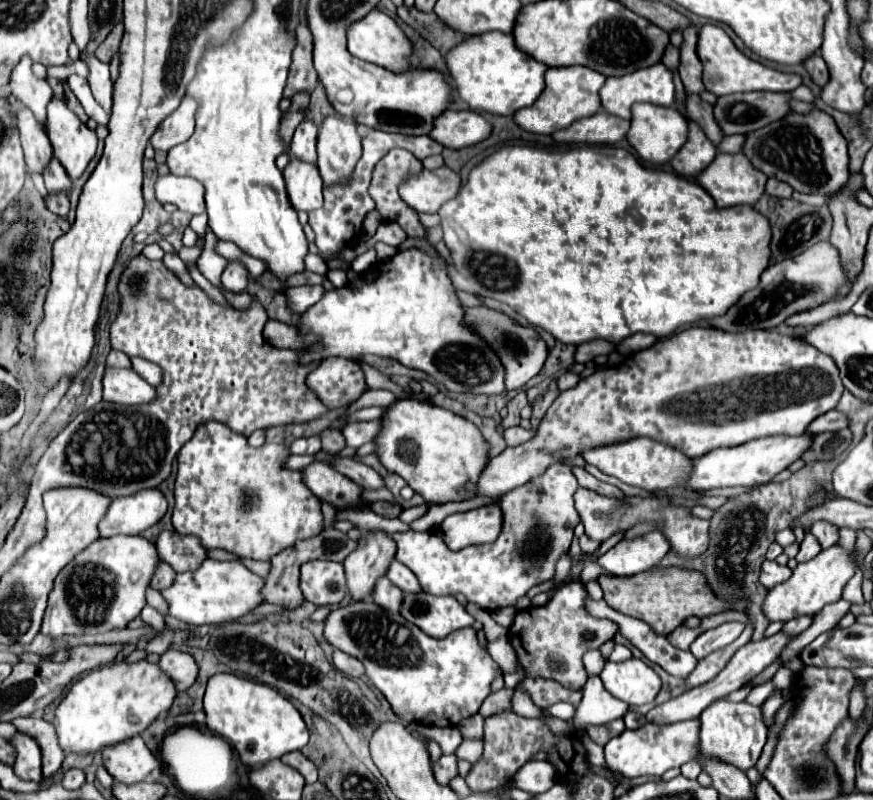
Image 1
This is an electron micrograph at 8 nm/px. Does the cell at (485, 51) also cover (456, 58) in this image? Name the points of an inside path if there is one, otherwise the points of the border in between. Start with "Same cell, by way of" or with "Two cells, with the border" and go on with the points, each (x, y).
Same cell, by way of (470, 54)

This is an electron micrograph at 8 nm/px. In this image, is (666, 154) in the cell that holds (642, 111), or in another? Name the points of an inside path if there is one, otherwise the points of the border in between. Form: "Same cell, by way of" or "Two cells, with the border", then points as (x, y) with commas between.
Same cell, by way of (660, 125)

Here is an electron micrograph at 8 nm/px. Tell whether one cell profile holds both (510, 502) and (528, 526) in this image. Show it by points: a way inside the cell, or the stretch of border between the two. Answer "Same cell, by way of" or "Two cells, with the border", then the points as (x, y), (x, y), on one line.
Same cell, by way of (517, 514)

